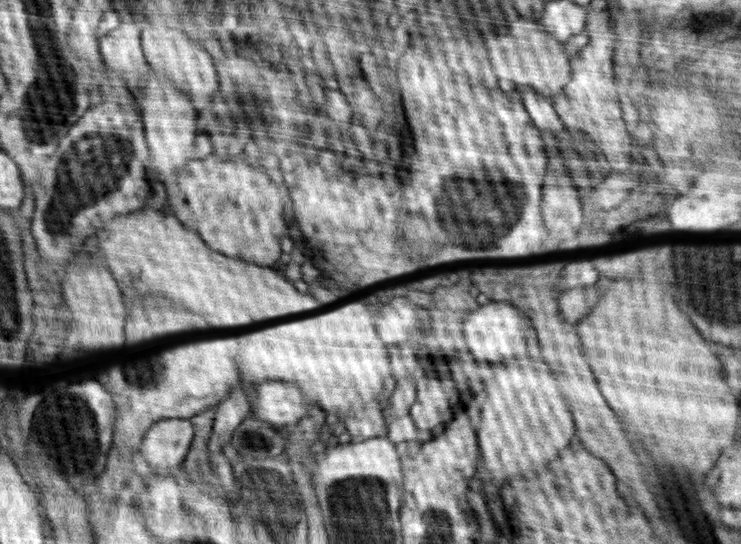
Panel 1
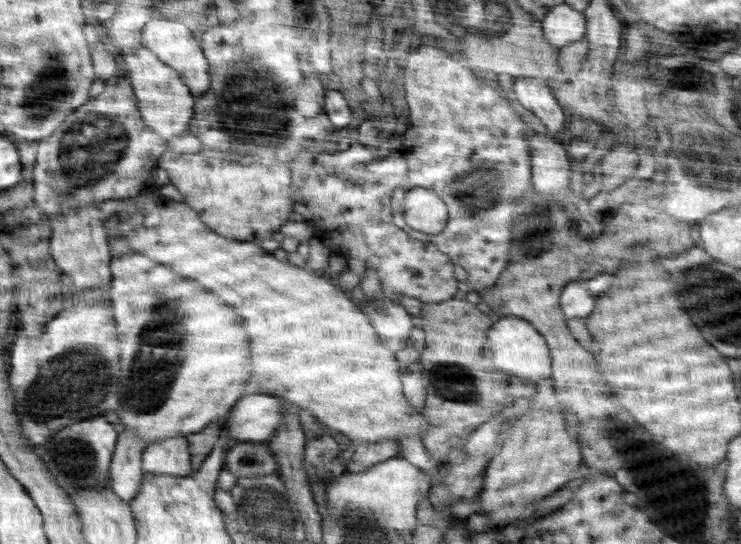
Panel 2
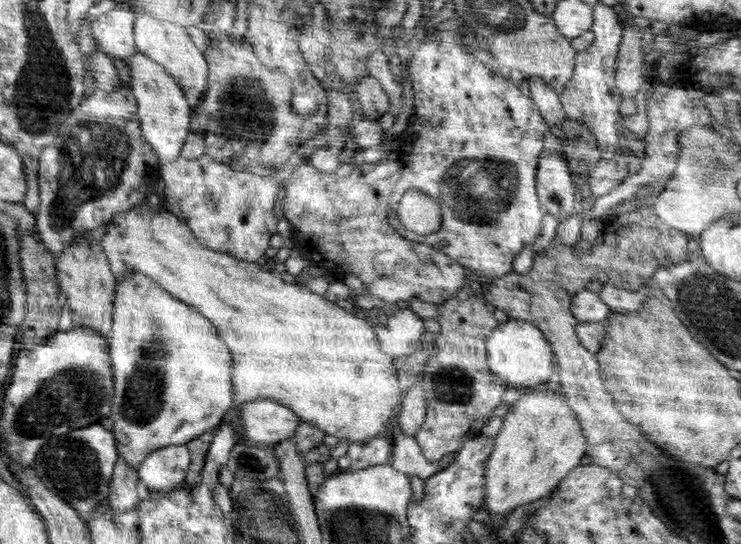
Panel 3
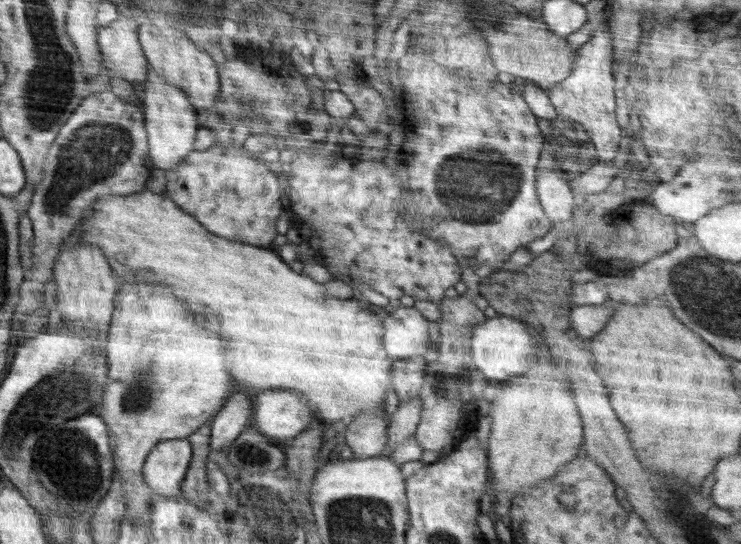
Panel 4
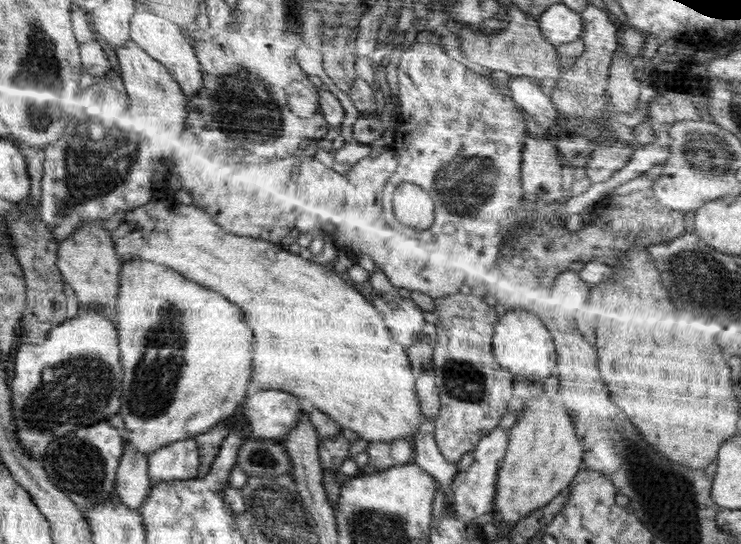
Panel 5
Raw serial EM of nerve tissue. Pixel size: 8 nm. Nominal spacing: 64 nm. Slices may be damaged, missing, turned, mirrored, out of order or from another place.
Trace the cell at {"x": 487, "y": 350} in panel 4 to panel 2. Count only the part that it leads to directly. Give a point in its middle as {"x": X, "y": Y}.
{"x": 517, "y": 347}

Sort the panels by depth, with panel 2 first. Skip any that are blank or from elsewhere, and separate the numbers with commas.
2, 5, 3, 1, 4

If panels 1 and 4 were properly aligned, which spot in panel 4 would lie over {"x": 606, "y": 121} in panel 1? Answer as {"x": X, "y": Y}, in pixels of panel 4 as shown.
{"x": 599, "y": 113}

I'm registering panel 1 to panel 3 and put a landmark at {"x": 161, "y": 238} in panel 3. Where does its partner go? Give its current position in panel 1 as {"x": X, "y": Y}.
{"x": 167, "y": 244}

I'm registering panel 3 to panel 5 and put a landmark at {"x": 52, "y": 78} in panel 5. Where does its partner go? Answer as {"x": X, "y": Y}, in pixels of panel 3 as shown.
{"x": 59, "y": 84}

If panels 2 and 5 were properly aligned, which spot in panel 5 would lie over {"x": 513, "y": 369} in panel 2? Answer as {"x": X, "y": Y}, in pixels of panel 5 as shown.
{"x": 522, "y": 367}

